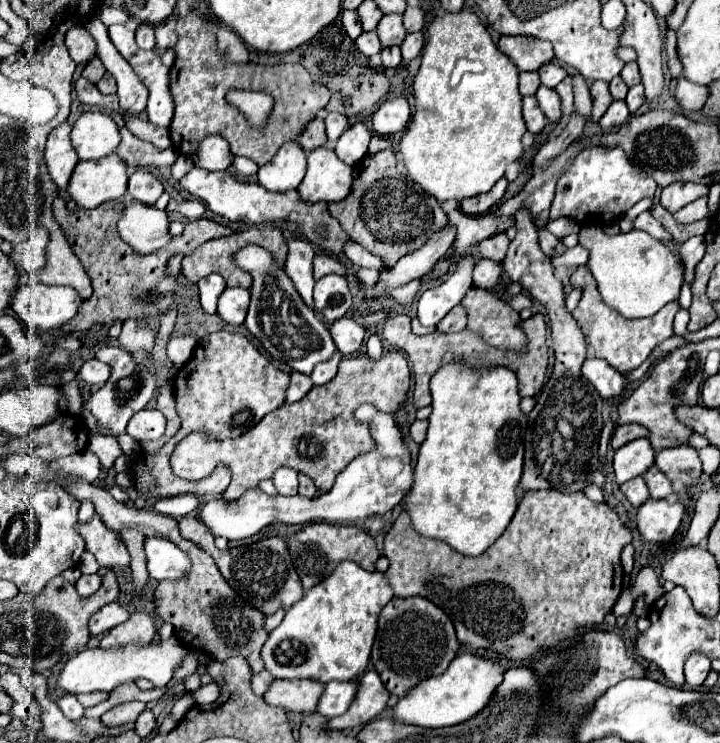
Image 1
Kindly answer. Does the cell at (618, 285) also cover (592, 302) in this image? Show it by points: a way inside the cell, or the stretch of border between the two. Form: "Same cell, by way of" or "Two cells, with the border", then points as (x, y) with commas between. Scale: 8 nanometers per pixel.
Two cells, with the border (587, 265), (587, 268), (595, 277), (595, 284), (597, 284), (604, 303), (607, 303), (613, 310), (616, 310), (620, 315), (628, 319), (641, 318)

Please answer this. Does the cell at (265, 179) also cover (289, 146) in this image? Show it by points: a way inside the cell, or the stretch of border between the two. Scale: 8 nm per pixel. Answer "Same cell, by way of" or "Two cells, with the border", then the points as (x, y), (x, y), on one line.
Same cell, by way of (288, 170)

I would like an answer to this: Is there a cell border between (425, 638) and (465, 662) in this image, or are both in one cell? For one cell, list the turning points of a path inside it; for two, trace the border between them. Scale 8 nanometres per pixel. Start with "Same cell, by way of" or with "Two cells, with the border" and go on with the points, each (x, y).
Two cells, with the border (420, 681), (428, 680), (430, 677), (444, 673), (451, 665), (451, 662), (457, 657), (457, 654), (463, 649)

